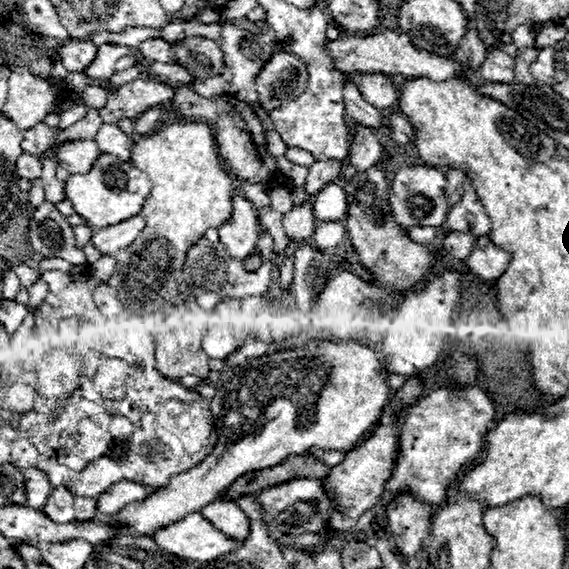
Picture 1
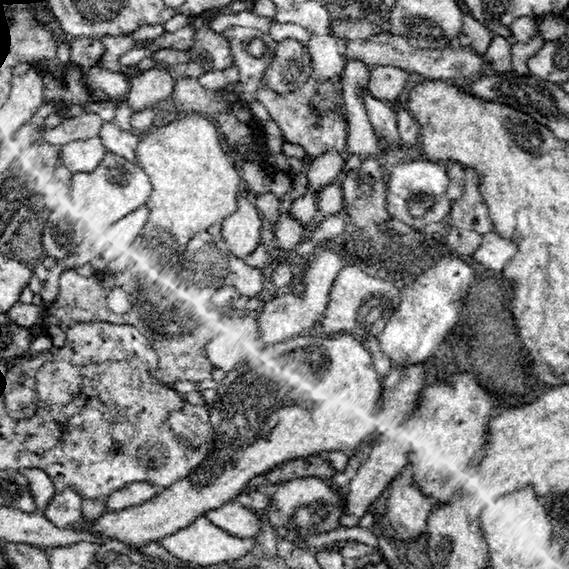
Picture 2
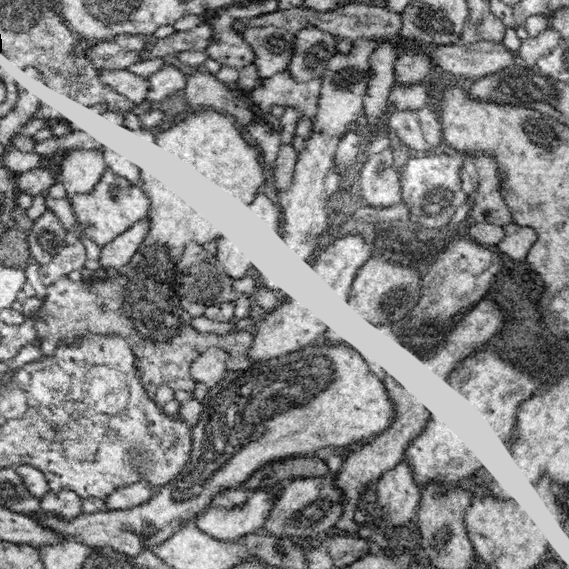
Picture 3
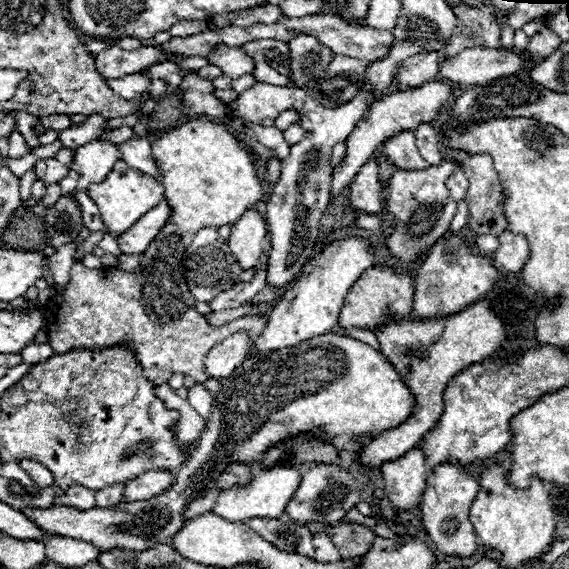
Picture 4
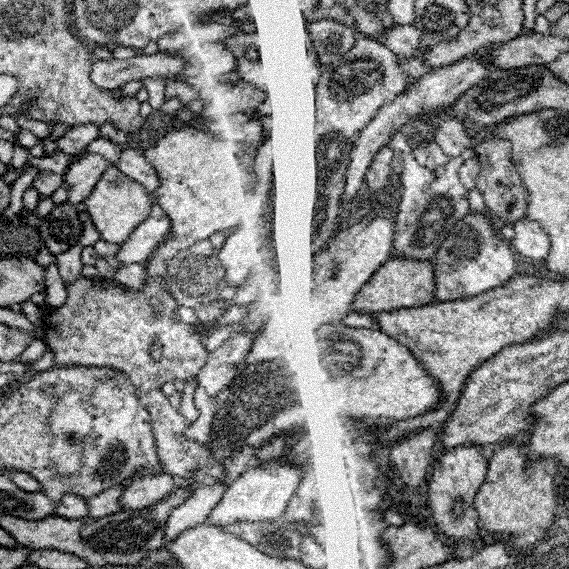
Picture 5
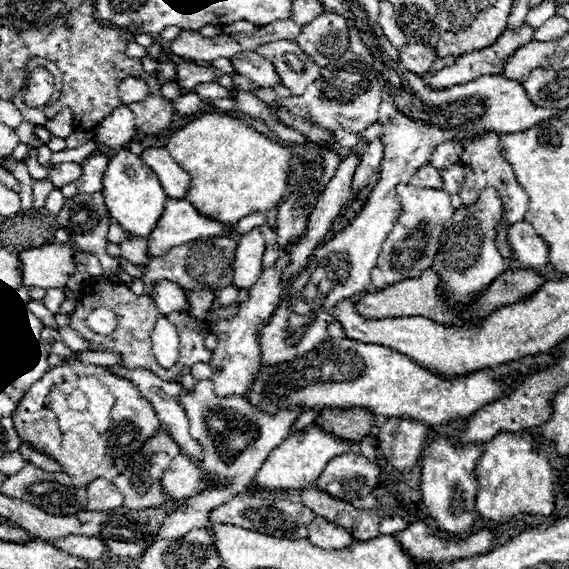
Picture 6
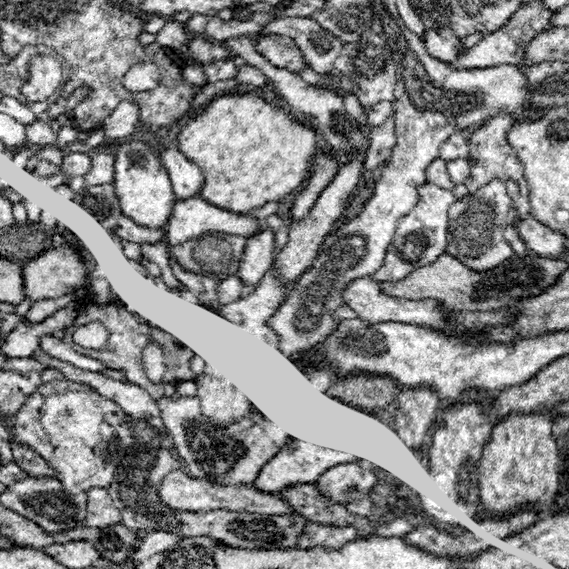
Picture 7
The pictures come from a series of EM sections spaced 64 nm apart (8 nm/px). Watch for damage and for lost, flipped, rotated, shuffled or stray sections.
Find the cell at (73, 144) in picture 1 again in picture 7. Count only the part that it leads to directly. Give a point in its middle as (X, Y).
(104, 165)

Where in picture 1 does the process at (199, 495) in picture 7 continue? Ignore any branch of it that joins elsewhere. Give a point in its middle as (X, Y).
(109, 504)

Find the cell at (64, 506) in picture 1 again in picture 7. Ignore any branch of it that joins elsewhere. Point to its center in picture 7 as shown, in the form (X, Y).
(101, 513)

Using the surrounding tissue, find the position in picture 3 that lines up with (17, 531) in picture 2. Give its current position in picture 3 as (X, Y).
(9, 530)

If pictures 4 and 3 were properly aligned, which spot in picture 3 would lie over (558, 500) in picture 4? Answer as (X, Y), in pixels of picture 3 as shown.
(565, 493)

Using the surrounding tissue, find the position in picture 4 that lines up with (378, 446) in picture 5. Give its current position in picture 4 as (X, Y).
(369, 455)

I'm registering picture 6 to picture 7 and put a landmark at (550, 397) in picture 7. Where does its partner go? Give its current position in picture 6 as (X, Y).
(536, 415)

